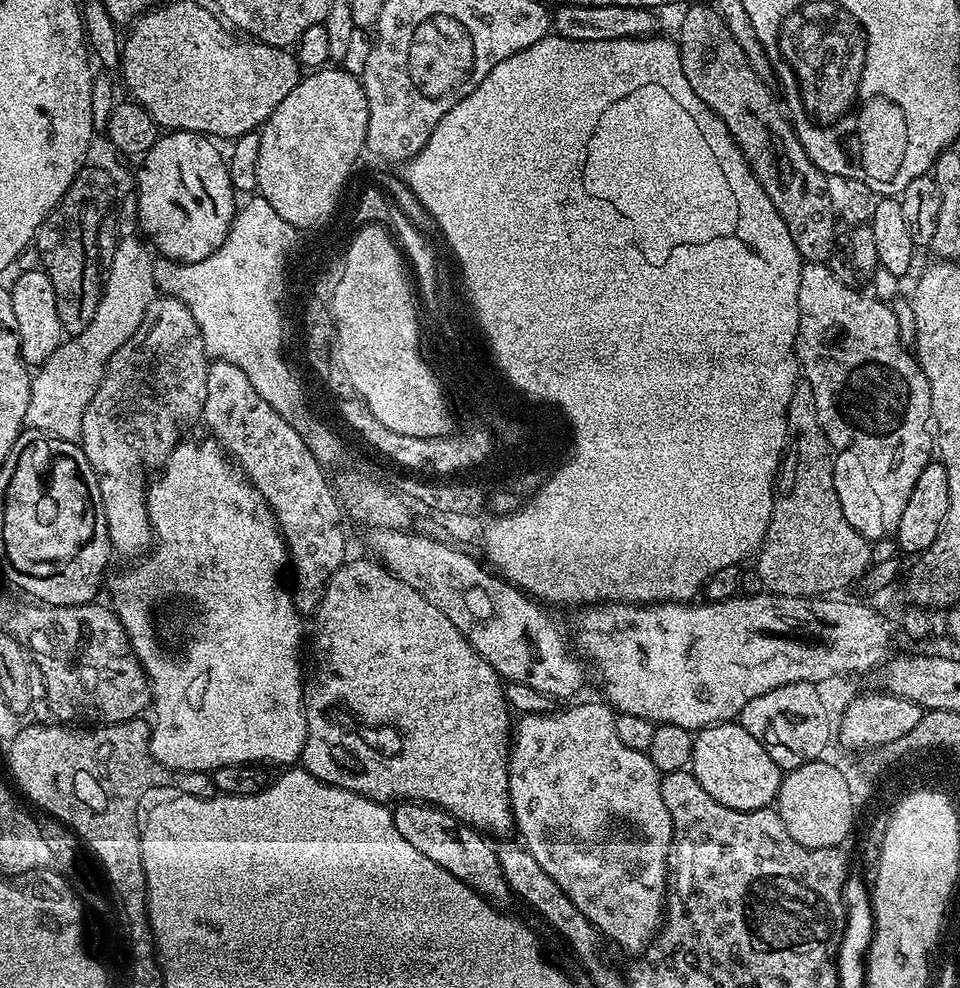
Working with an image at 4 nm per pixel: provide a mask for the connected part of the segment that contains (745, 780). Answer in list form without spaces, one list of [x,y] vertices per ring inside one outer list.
[[[739,722],[699,729],[692,742],[690,770],[714,802],[743,812],[769,807],[775,801],[782,779],[782,770],[766,754],[762,742],[754,734],[746,734]]]

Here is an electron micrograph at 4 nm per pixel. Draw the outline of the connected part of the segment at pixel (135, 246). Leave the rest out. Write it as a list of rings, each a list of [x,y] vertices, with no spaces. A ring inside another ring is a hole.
[[[126,236],[115,242],[117,244],[116,249],[112,252],[112,261],[109,264],[107,261],[106,264],[106,275],[102,280],[98,310],[94,310],[94,318],[90,322],[90,326],[86,326],[86,330],[69,335],[56,347],[54,354],[50,354],[48,361],[39,365],[37,372],[40,373],[32,376],[30,404],[26,410],[24,423],[29,428],[36,428],[59,440],[79,441],[82,434],[82,414],[86,414],[86,406],[90,406],[90,398],[94,398],[94,394],[102,382],[104,367],[108,365],[108,359],[115,354],[118,346],[122,346],[122,342],[126,342],[132,337],[134,330],[138,330],[138,326],[142,326],[146,306],[150,306],[150,302],[158,295],[154,282],[154,256],[149,245],[136,236]]]

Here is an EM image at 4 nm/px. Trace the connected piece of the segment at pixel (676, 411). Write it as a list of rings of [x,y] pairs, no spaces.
[[[555,34],[543,36],[534,46],[526,46],[526,50],[518,50],[518,54],[510,54],[506,62],[498,62],[486,78],[462,102],[458,102],[434,126],[426,146],[413,160],[403,165],[402,179],[410,190],[421,200],[422,206],[433,216],[439,228],[439,235],[452,247],[456,260],[460,263],[459,274],[467,285],[472,285],[471,301],[475,308],[473,317],[484,320],[488,328],[488,336],[494,338],[497,354],[502,354],[504,368],[510,369],[510,375],[518,378],[518,383],[528,388],[528,392],[550,394],[550,399],[566,402],[568,416],[576,419],[576,424],[570,430],[571,439],[576,439],[572,448],[572,460],[568,460],[560,469],[551,475],[531,496],[507,515],[497,515],[487,521],[482,532],[484,552],[488,555],[487,563],[503,578],[516,585],[521,592],[545,605],[580,604],[591,606],[601,602],[623,602],[626,604],[666,604],[669,602],[688,602],[692,596],[703,589],[704,583],[718,570],[726,570],[726,566],[743,565],[748,555],[759,549],[764,541],[766,530],[770,526],[772,513],[772,498],[776,486],[776,477],[780,470],[782,453],[788,443],[788,407],[794,394],[796,381],[801,379],[802,369],[796,358],[796,335],[798,334],[798,282],[800,281],[800,265],[802,263],[798,250],[794,246],[794,238],[790,238],[790,230],[786,230],[786,222],[782,222],[782,214],[774,210],[774,202],[766,198],[766,190],[754,178],[742,150],[734,142],[730,130],[718,118],[718,114],[690,90],[690,82],[686,82],[686,74],[682,74],[680,61],[680,46],[675,39],[663,40],[660,34],[645,36],[639,40],[618,38],[610,42],[578,42],[570,38],[562,38]]]

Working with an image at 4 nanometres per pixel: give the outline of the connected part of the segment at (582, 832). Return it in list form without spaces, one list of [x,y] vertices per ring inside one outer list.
[[[607,703],[576,704],[573,708],[564,708],[561,712],[551,710],[544,713],[521,715],[515,721],[510,751],[508,753],[508,805],[512,807],[512,819],[515,831],[520,831],[519,839],[525,848],[534,854],[534,862],[562,886],[562,890],[586,914],[590,923],[596,925],[599,932],[609,941],[612,940],[624,952],[639,954],[656,939],[656,933],[664,919],[666,897],[668,895],[668,852],[672,848],[672,819],[666,810],[666,804],[660,797],[660,781],[662,773],[655,768],[654,762],[647,752],[630,750],[630,746],[618,738],[618,730],[614,730],[617,713]]]

